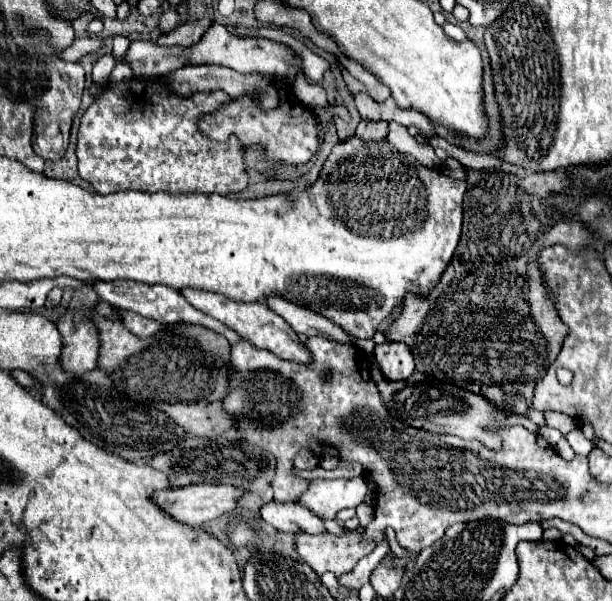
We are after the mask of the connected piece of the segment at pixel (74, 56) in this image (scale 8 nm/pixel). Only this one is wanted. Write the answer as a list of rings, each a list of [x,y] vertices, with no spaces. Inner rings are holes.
[[[75,38],[73,44],[67,50],[59,52],[59,58],[63,62],[79,62],[85,54],[97,52],[99,48],[101,48],[101,42],[97,42],[97,40],[91,40],[91,38]]]

